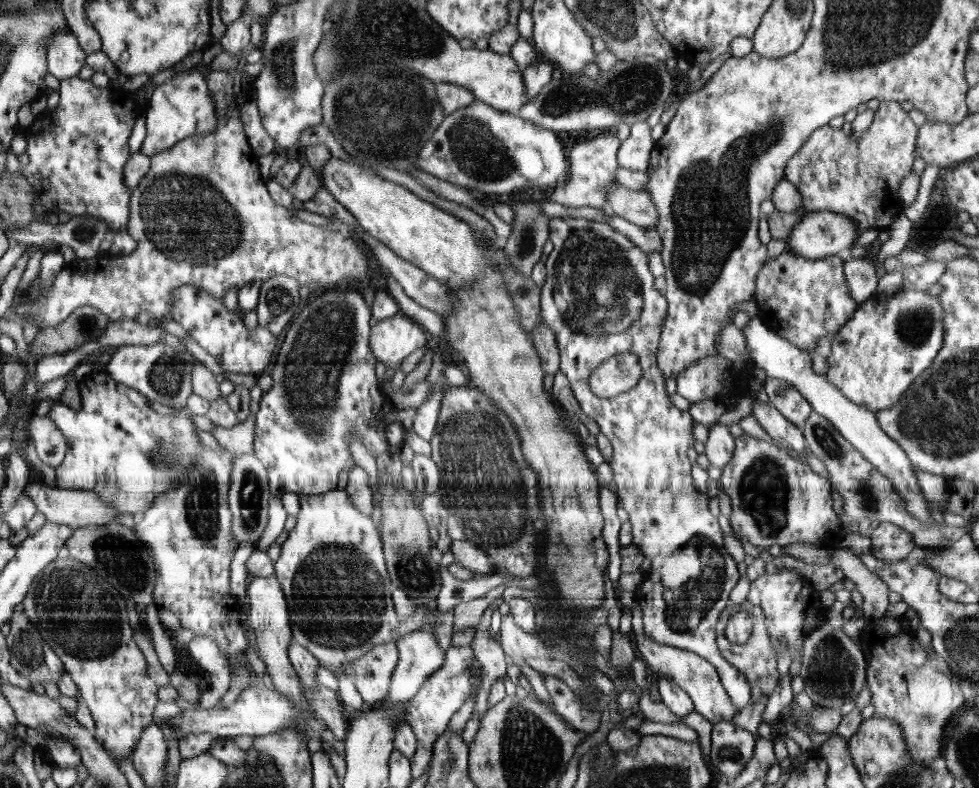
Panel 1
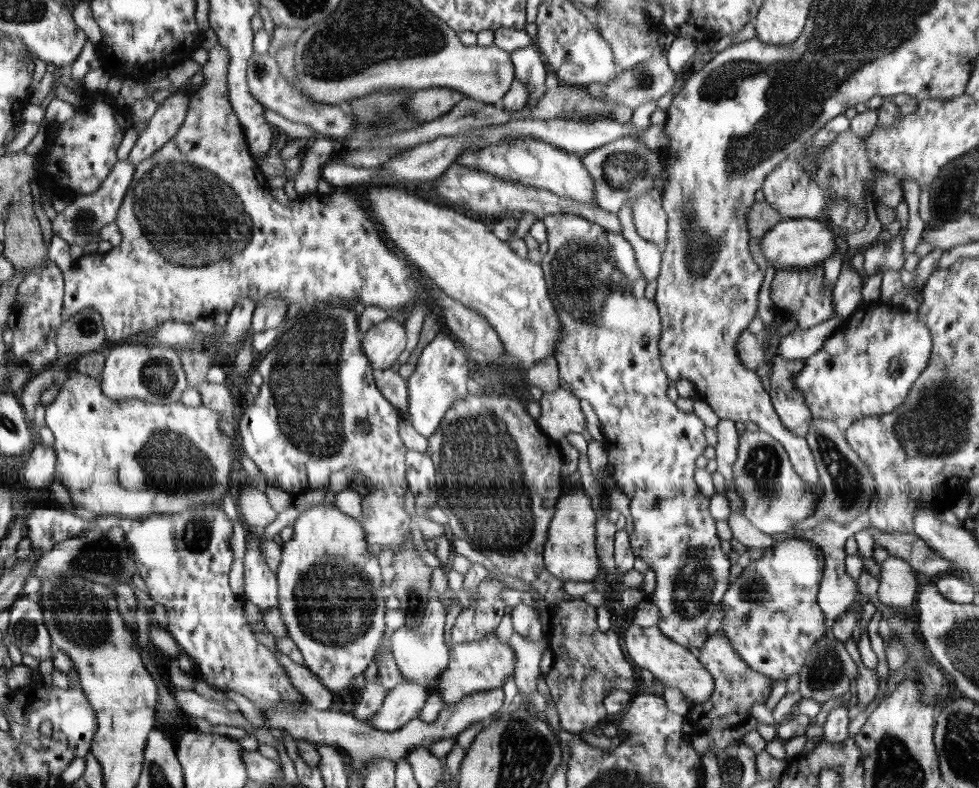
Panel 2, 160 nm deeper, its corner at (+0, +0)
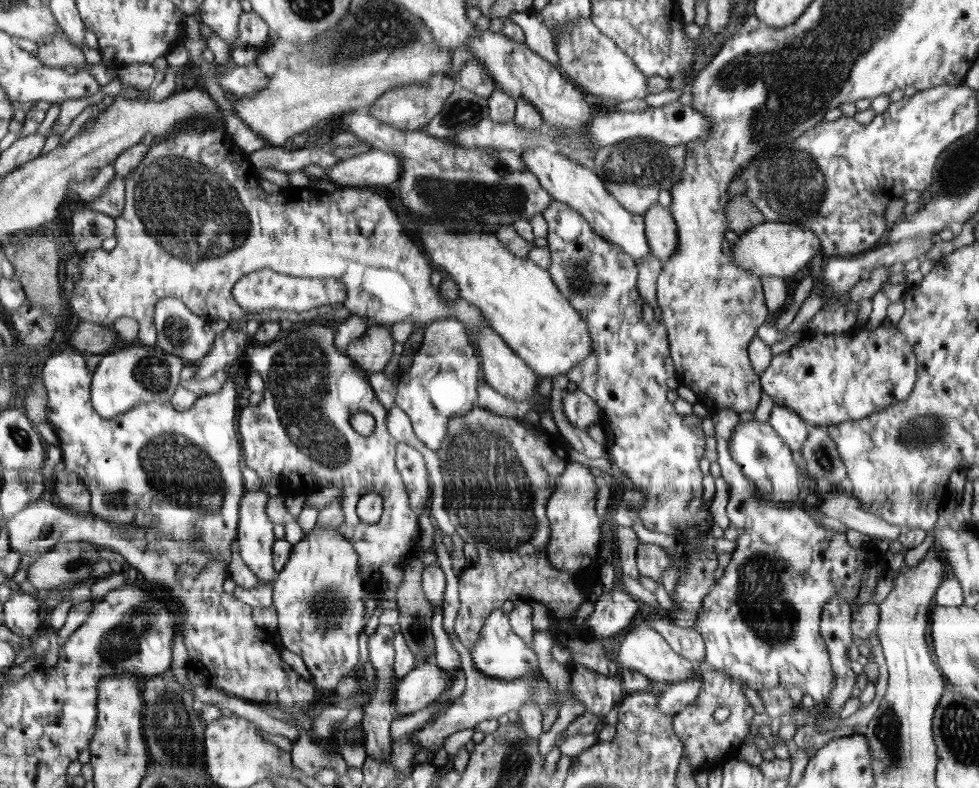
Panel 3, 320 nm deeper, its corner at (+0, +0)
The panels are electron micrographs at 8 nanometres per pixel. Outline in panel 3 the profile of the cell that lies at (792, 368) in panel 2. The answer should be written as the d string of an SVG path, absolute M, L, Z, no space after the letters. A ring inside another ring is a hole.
M776 406L772 409L769 423L793 453L801 450L808 438L809 429L805 420L802 420L796 412Z

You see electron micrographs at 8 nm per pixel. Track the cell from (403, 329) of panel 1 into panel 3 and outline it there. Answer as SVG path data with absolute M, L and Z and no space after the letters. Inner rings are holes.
M370 324L366 332L351 342L344 351L356 368L361 368L368 374L382 372L394 352L390 326Z

